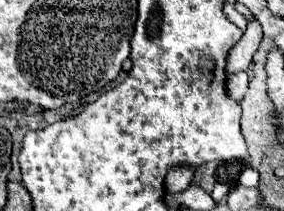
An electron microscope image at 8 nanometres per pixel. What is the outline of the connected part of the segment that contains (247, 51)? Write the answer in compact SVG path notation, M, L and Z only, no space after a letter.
M252 19L246 27L244 37L230 49L226 57L226 81L240 69L248 69L252 63L252 55L256 53L258 45L262 41L262 27L258 19Z

